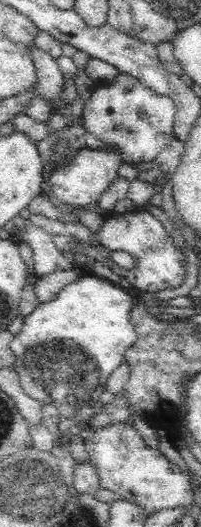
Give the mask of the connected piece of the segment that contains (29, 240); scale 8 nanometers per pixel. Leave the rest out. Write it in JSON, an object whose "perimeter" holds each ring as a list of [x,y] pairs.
{"perimeter":[[[27,223],[21,237],[35,254],[34,270],[39,277],[53,273],[55,270],[73,267],[69,257],[59,251],[52,235],[43,227]]]}

